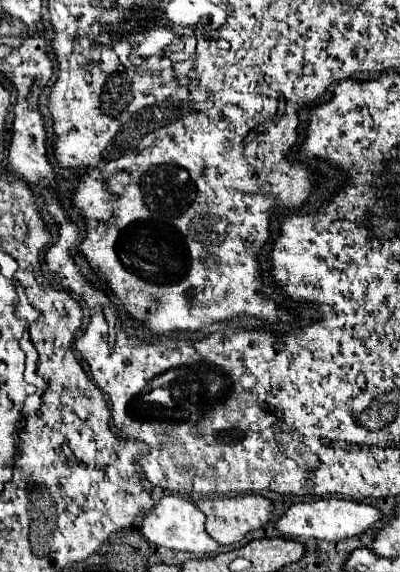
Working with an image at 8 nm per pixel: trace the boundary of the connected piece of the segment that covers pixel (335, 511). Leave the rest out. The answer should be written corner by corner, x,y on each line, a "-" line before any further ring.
323,498
319,502
303,502
293,504
279,516
275,522
275,530
283,536
299,536
299,538
319,538
319,540
345,540
353,538
367,528
371,528
381,518
381,512
369,504
353,502
345,498

